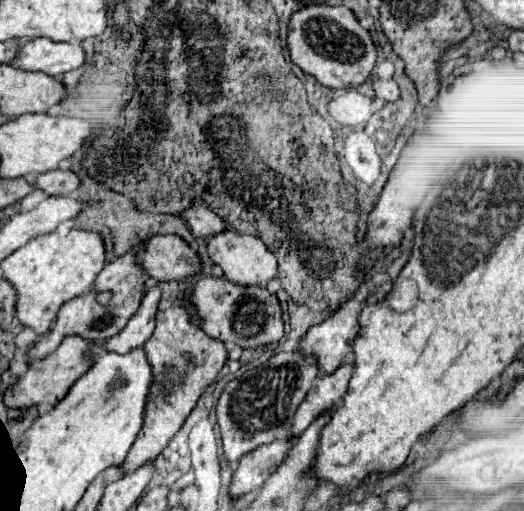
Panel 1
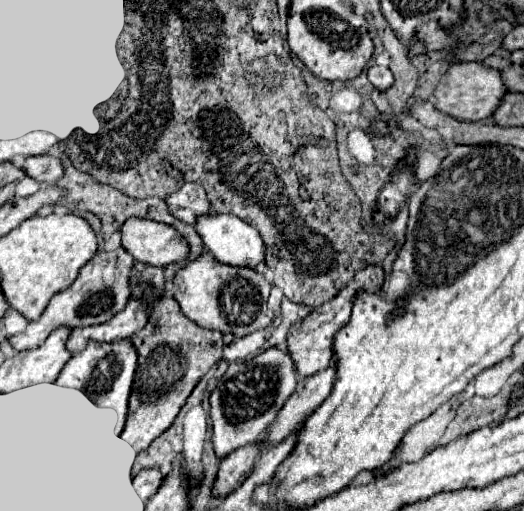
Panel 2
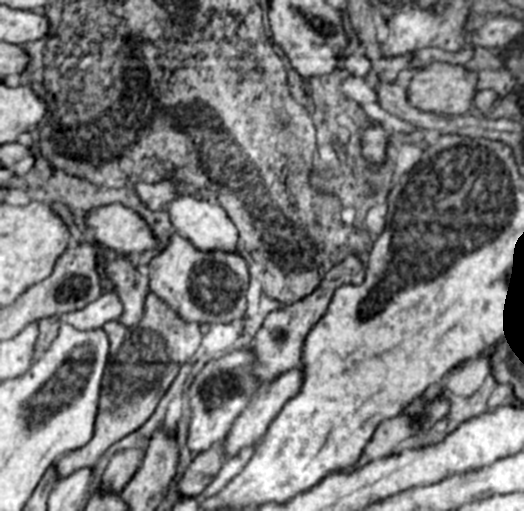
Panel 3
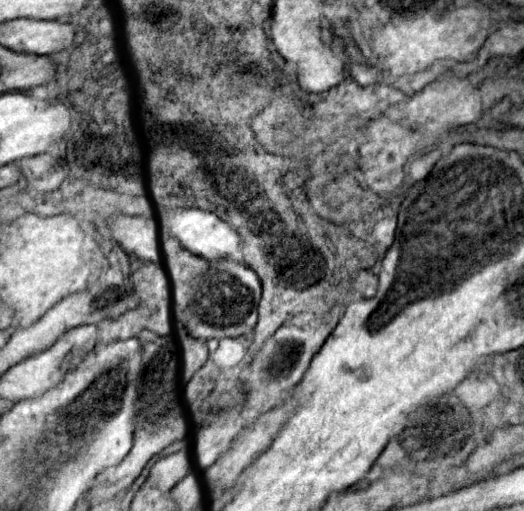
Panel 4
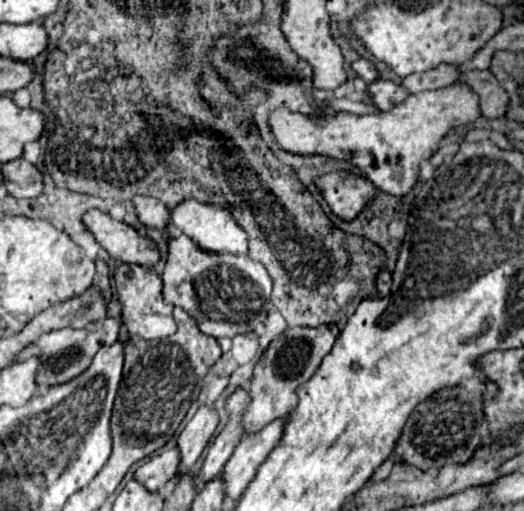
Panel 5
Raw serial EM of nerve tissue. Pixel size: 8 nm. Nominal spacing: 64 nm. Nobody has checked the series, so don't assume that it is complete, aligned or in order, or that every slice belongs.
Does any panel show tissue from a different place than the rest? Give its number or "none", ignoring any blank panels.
none

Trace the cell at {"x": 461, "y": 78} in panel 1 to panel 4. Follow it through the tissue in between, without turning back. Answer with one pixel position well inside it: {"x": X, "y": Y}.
{"x": 387, "y": 143}

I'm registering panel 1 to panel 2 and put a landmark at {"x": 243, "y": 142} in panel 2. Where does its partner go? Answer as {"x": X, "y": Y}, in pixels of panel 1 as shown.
{"x": 244, "y": 155}

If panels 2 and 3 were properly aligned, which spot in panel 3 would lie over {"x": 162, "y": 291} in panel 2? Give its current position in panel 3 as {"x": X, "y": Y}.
{"x": 141, "y": 279}

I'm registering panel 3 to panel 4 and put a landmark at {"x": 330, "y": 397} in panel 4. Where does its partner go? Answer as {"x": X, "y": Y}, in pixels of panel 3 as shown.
{"x": 320, "y": 383}

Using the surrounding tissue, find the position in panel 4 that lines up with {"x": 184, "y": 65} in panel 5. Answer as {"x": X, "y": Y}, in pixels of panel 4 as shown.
{"x": 160, "y": 71}

